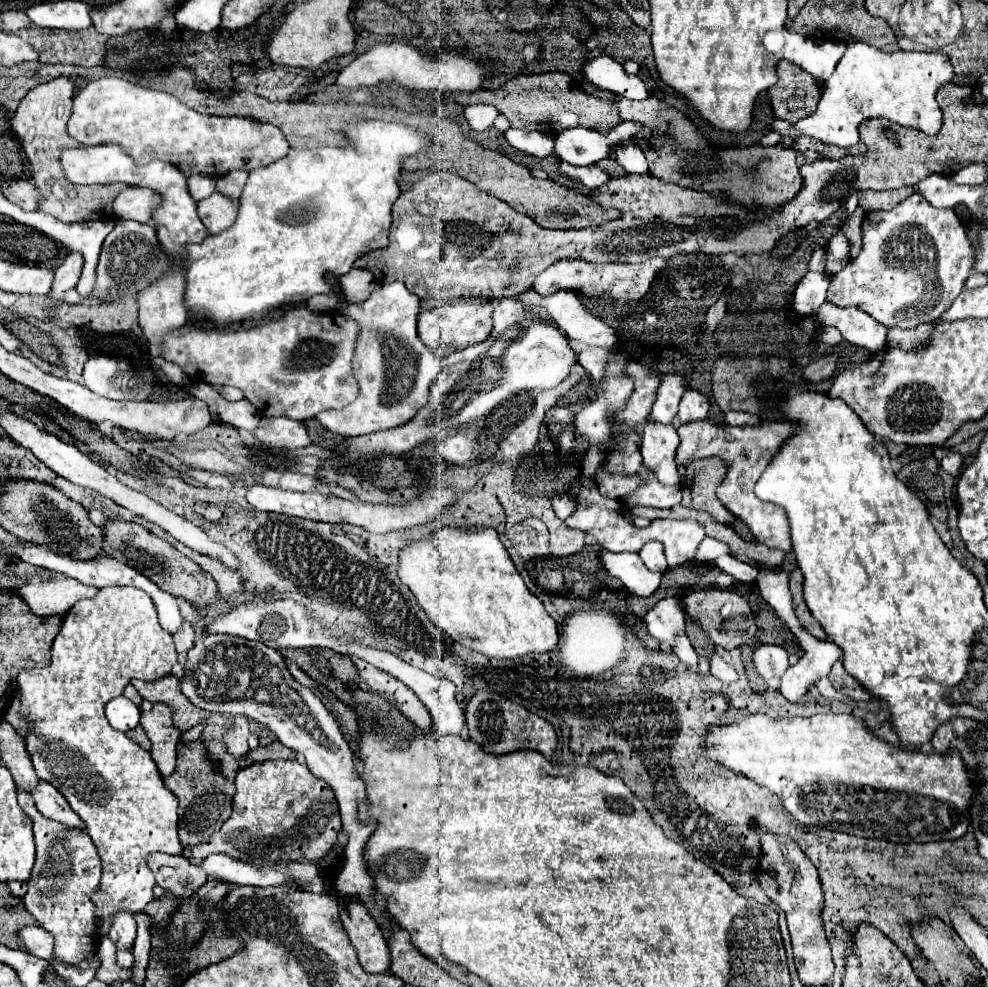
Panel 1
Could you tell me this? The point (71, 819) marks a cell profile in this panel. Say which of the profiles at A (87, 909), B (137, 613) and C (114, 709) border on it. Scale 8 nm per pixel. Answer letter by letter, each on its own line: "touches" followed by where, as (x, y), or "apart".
A: touches (52, 818)
B: touches (67, 801)
C: apart

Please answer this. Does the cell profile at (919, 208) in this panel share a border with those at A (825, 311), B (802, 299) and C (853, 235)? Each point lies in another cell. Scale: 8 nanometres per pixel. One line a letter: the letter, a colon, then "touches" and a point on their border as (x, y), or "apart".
A: touches (861, 310)
B: touches (828, 288)
C: touches (862, 237)

